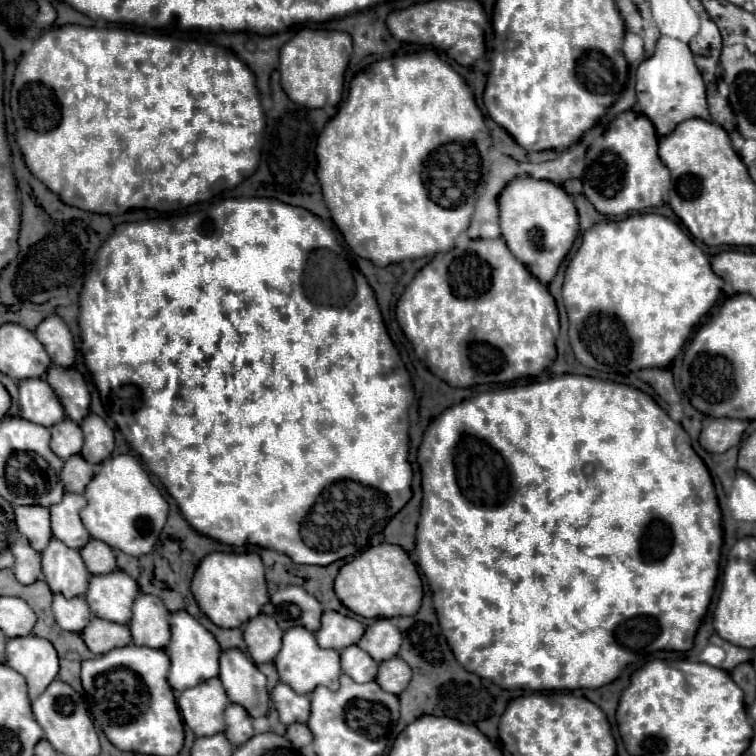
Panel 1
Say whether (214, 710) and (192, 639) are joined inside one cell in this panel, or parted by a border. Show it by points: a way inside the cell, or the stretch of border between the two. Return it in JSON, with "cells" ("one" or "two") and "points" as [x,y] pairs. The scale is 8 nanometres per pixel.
{"cells":"two","points":[[178,694],[208,679],[219,676]]}

